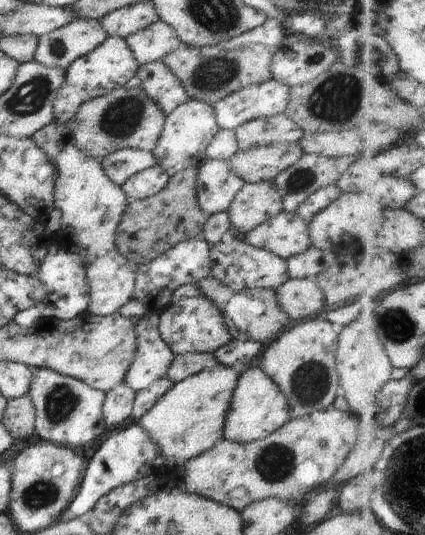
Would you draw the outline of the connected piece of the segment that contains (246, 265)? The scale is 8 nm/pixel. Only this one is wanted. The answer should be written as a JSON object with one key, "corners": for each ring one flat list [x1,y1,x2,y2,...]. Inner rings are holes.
{"corners":[[235,239,231,244,220,242,212,245,209,253,211,276,232,291,245,289,271,289,276,291,289,280,287,260,283,260,266,250,251,246,248,242]]}

